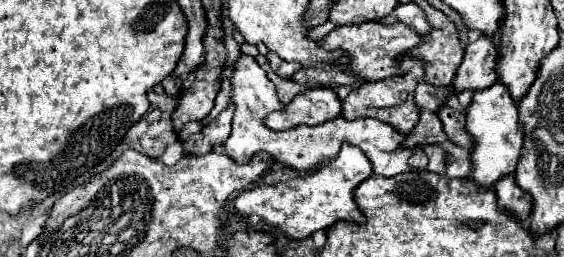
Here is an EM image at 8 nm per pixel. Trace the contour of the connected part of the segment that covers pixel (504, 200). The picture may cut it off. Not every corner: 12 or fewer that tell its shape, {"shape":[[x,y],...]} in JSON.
{"shape":[[502,177],[494,191],[498,207],[520,223],[532,211],[532,197],[514,177]]}

